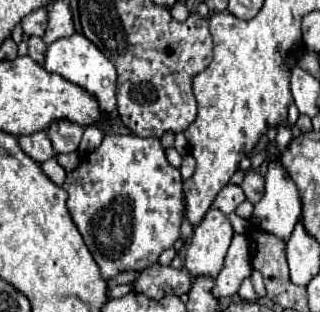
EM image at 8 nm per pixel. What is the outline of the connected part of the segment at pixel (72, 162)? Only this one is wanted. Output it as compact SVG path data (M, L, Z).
M71 152L71 154L57 154L57 162L65 168L65 172L73 172L77 166L79 166L79 154L77 152Z

